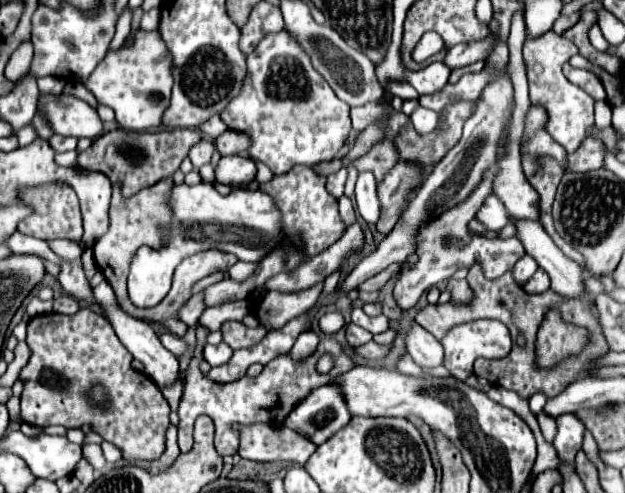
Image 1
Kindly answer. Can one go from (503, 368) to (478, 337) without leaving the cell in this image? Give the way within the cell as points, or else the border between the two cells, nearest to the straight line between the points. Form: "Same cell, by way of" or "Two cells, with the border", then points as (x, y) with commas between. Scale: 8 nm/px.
Two cells, with the border (509, 331), (511, 335), (511, 351), (507, 352), (507, 355), (503, 359), (498, 360), (480, 357), (473, 366), (473, 372)

